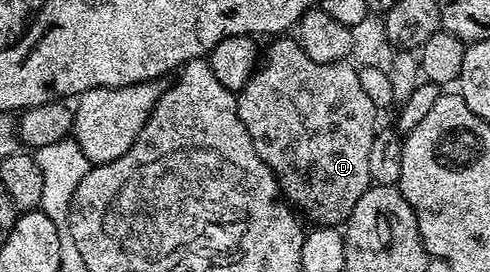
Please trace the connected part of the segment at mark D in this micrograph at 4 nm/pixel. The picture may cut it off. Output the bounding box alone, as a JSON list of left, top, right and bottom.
[237,37,377,224]

